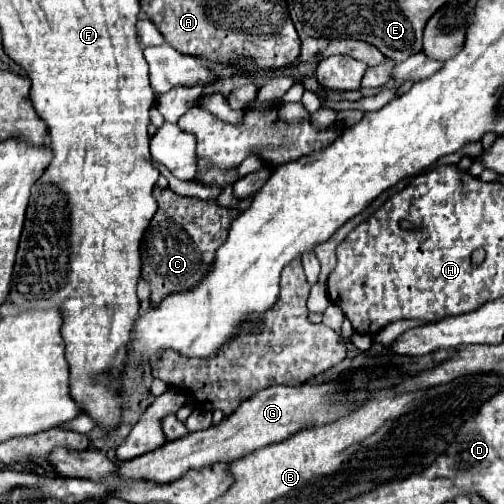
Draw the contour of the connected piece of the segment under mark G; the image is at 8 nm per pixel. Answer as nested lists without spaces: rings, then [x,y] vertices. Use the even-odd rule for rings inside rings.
[[[329,381],[323,385],[299,385],[299,387],[269,387],[247,399],[233,415],[225,417],[219,425],[205,431],[187,433],[181,439],[167,441],[157,451],[145,453],[131,461],[119,463],[119,475],[129,479],[151,479],[157,483],[171,483],[183,477],[191,469],[203,469],[213,463],[231,463],[249,455],[251,451],[279,443],[295,431],[309,425],[325,425],[339,419],[353,405],[345,405],[345,397],[339,399],[335,393],[341,389],[339,383]]]

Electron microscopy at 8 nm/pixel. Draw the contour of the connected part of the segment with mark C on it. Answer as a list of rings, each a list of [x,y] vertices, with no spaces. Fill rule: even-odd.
[[[159,187],[153,189],[153,197],[159,209],[141,241],[141,279],[151,285],[151,301],[157,305],[165,295],[189,289],[207,273],[215,259],[215,249],[227,239],[229,223],[237,211],[193,197],[179,197],[171,189]]]

